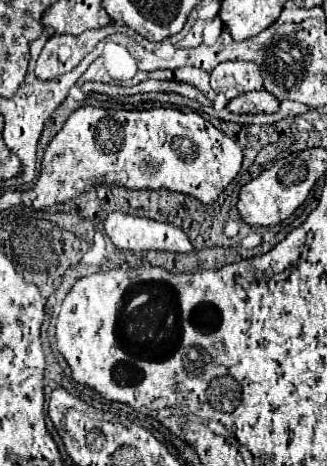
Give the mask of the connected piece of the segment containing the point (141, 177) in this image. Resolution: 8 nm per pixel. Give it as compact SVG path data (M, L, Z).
M79 107L69 115L63 129L51 139L45 149L41 173L31 189L19 191L19 201L43 209L55 203L65 203L95 185L123 185L129 189L169 189L177 193L187 193L201 203L215 203L219 193L233 181L241 169L241 147L229 139L225 133L215 129L203 115L179 109L101 109L101 107Z

